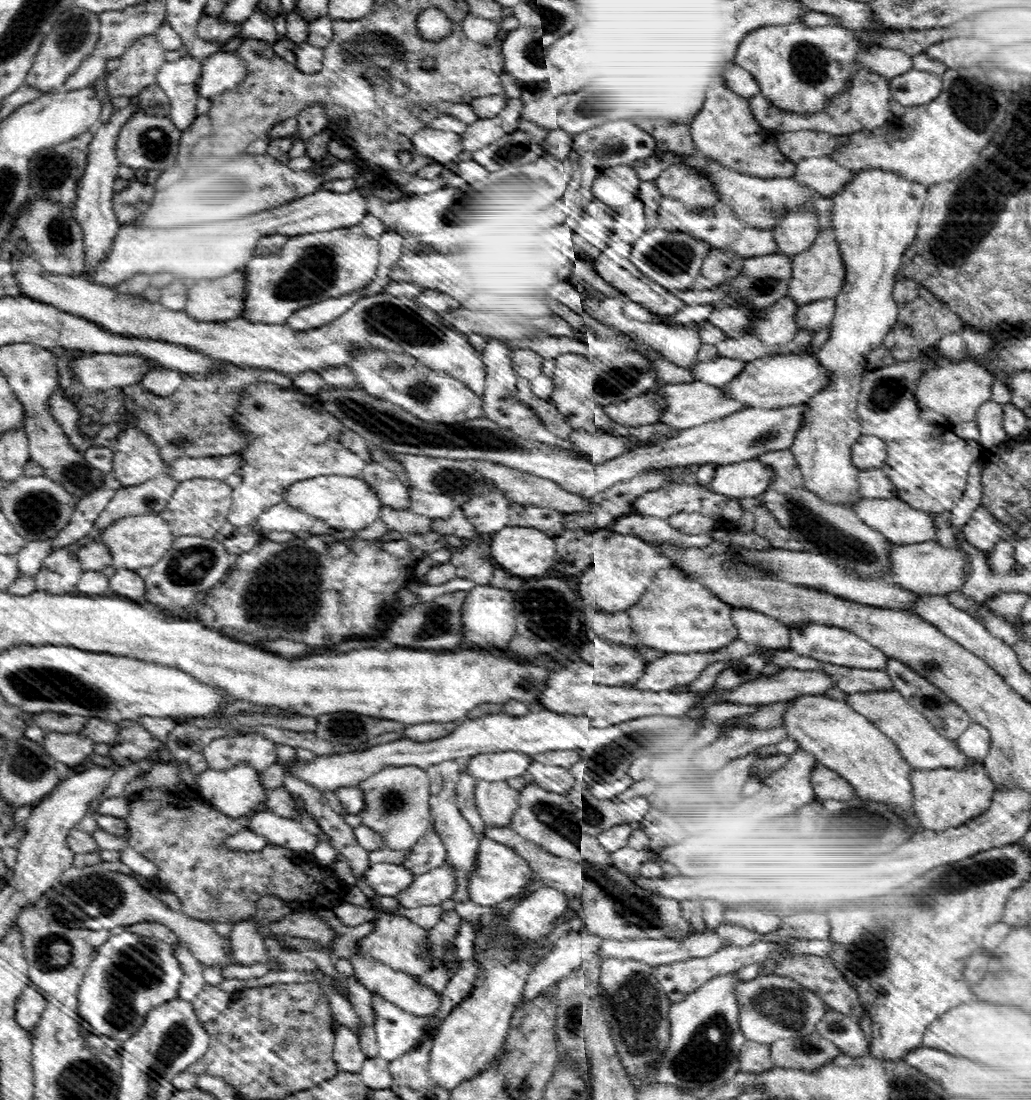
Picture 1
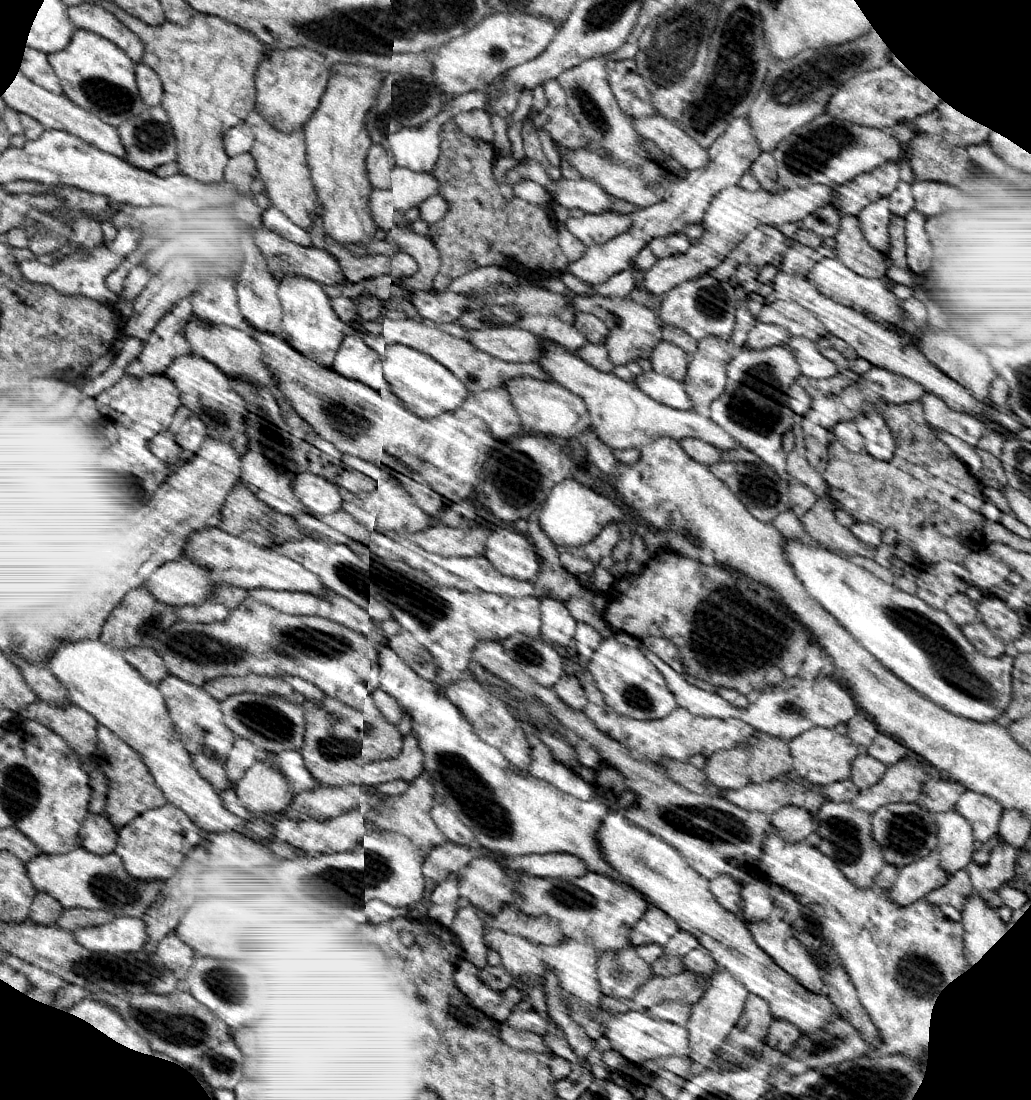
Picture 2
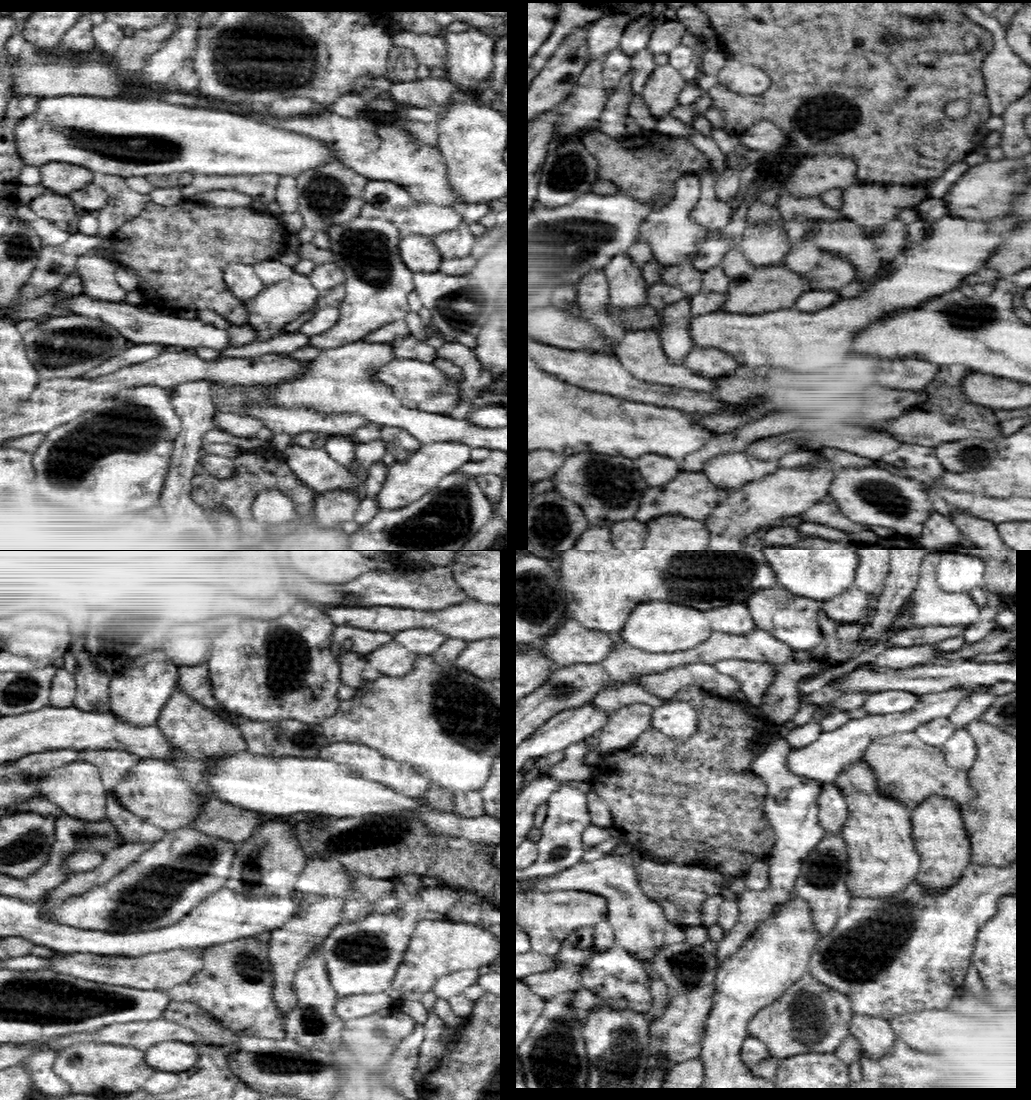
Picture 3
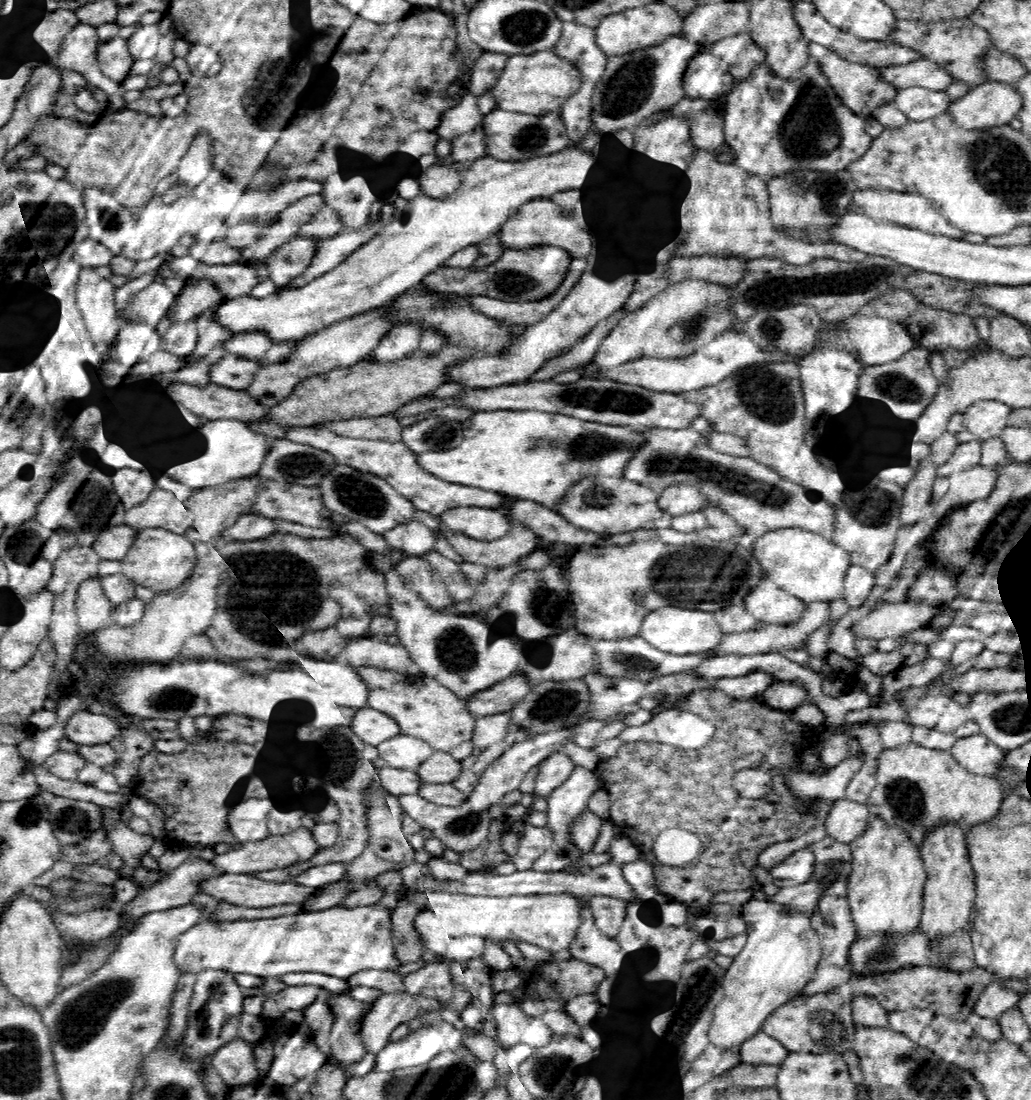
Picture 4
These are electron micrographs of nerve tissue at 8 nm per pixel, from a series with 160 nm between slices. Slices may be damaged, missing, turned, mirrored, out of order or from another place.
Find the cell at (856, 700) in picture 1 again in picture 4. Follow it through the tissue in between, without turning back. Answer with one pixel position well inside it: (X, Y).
(918, 787)

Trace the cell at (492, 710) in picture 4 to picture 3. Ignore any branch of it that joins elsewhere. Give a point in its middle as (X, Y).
(521, 673)

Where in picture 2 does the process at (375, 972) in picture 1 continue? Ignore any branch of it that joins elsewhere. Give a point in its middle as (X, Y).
(853, 250)

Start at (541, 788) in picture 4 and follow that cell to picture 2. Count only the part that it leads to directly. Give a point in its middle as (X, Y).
(731, 211)

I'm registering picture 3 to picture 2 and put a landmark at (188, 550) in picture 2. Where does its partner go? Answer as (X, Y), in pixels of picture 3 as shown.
(268, 936)

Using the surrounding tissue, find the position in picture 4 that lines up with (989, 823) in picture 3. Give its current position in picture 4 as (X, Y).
(999, 825)

